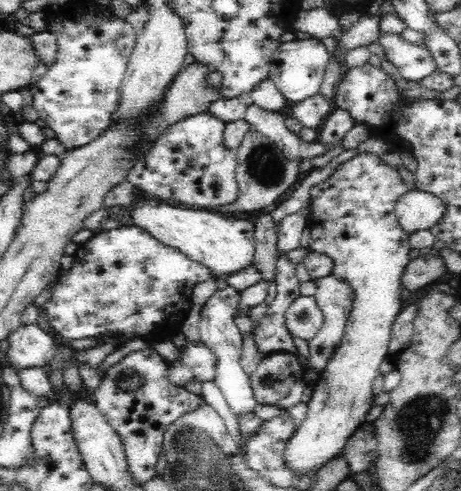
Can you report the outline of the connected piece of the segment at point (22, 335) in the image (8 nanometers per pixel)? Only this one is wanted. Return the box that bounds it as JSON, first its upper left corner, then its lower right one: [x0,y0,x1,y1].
[6,323,56,370]

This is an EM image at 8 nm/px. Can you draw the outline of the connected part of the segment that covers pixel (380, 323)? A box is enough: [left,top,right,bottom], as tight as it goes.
[284,152,412,475]

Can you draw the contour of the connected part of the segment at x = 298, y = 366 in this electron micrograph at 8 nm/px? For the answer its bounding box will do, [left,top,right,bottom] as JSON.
[249,351,308,408]

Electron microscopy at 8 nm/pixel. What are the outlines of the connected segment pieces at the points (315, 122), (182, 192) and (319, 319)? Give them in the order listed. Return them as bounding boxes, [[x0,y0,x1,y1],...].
[[290,92,333,128],[126,111,239,210],[285,295,324,340]]

